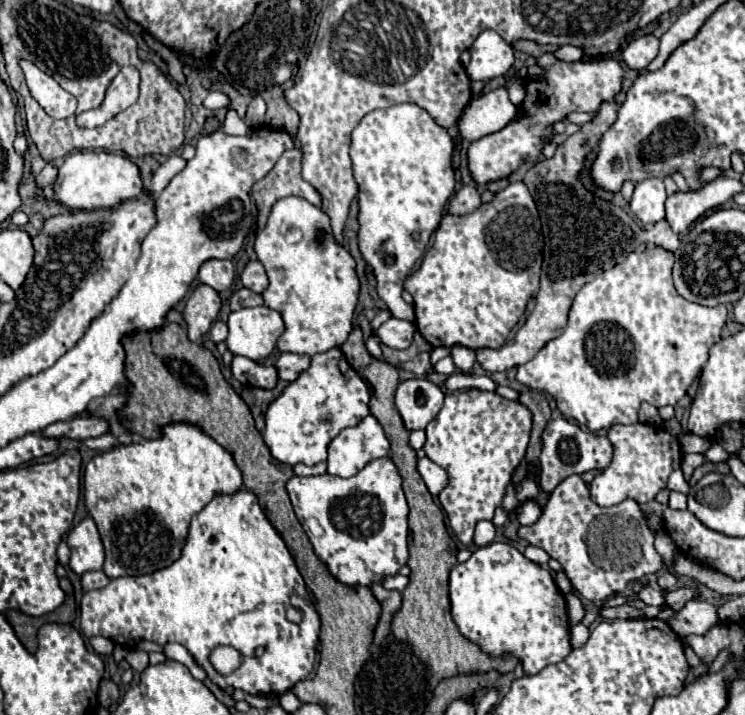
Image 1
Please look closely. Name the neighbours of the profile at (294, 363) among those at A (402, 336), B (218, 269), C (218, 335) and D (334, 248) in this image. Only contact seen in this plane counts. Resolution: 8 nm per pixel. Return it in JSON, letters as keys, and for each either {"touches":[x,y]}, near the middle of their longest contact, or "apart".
{"A":"apart","B":"apart","C":"apart","D":{"touches":[294,353]}}

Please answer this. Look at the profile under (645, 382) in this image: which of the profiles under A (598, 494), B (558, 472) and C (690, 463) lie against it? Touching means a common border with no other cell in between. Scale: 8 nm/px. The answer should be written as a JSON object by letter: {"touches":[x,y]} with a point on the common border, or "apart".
{"A":{"touches":[622,424]},"B":{"touches":[578,424]},"C":"apart"}

